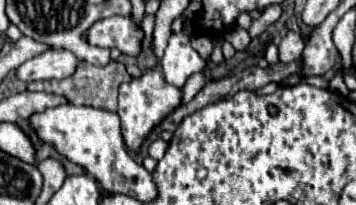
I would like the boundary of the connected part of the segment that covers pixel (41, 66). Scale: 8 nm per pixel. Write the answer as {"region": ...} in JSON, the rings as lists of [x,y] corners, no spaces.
{"region":[[[47,49],[41,55],[25,61],[17,69],[17,77],[25,83],[37,79],[65,79],[75,73],[81,59],[67,49]]]}

